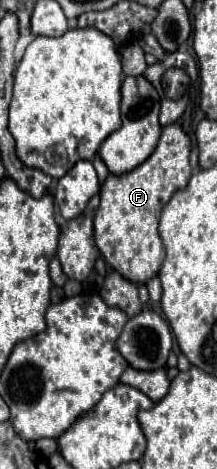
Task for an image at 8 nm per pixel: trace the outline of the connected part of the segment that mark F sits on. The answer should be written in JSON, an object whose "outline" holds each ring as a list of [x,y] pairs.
{"outline":[[[167,125],[163,127],[157,149],[145,163],[125,175],[109,175],[101,187],[101,205],[95,215],[95,245],[113,271],[137,285],[155,277],[163,265],[165,249],[157,233],[157,223],[163,205],[191,177],[189,153],[189,137],[183,129],[179,125]]]}

